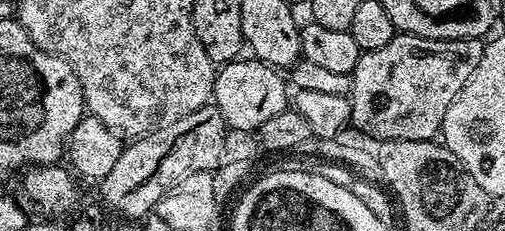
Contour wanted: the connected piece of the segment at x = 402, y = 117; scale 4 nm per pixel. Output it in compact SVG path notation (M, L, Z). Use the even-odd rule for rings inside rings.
M395 33L384 48L367 50L358 57L350 80L350 126L378 142L388 140L431 141L441 131L444 112L456 100L468 76L476 72L484 42L481 38L425 38L415 34Z

